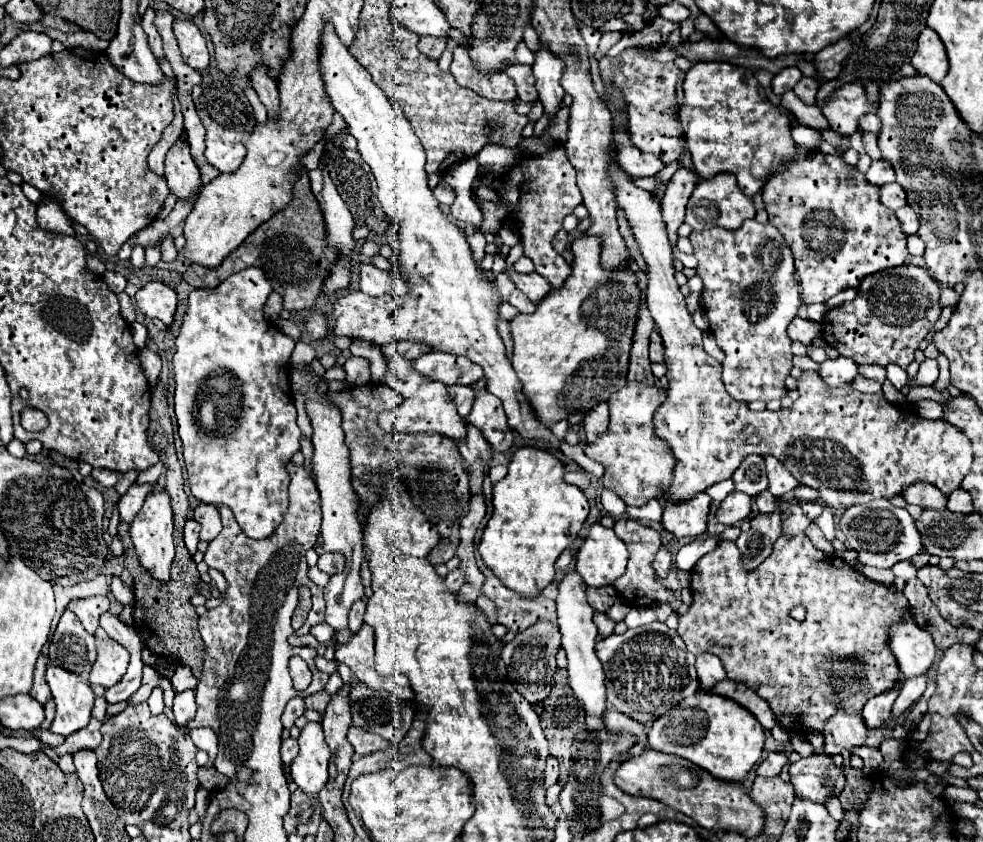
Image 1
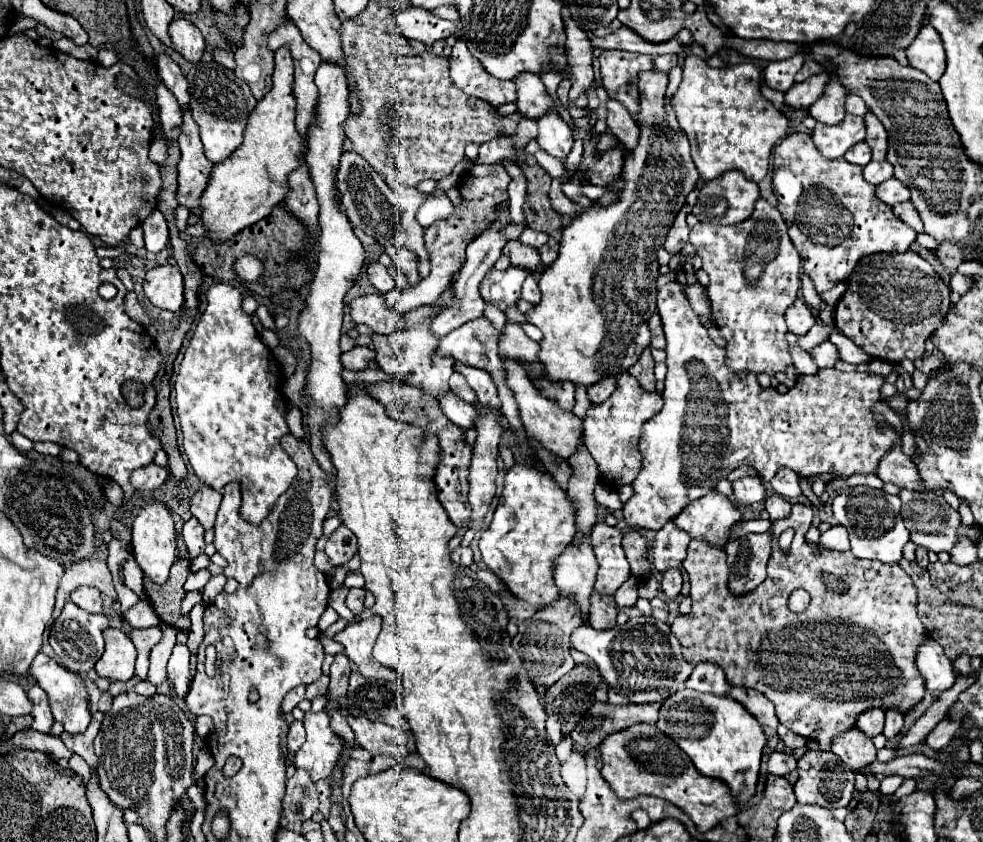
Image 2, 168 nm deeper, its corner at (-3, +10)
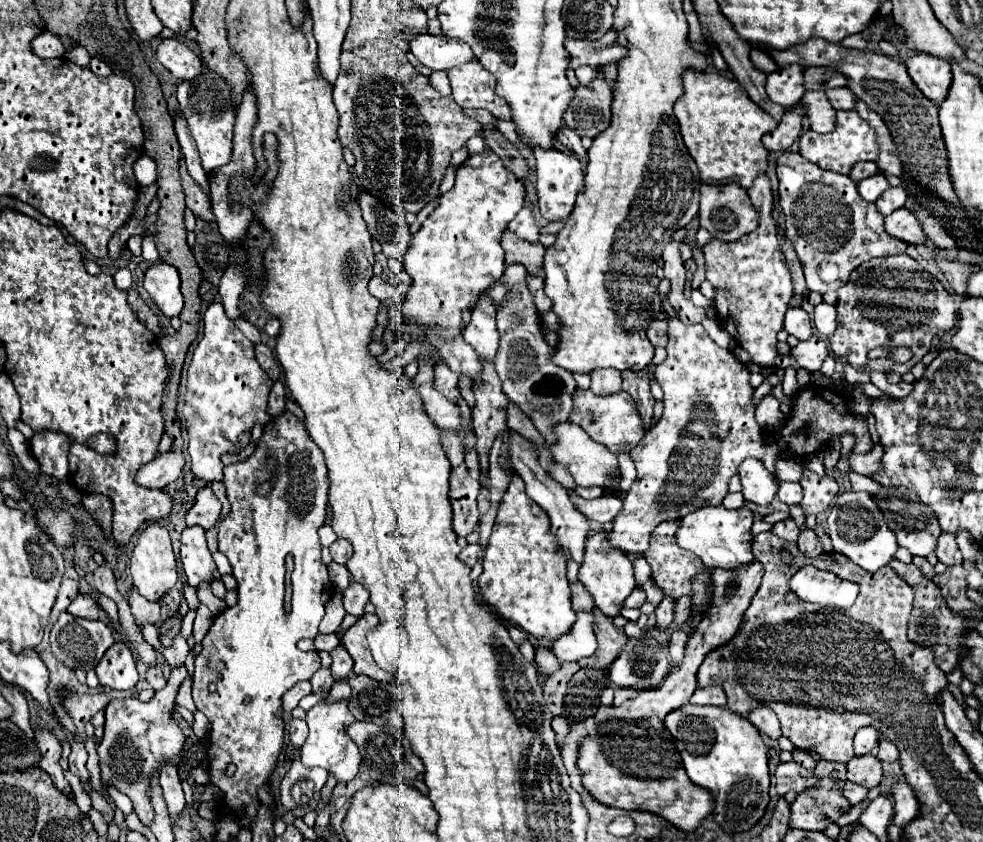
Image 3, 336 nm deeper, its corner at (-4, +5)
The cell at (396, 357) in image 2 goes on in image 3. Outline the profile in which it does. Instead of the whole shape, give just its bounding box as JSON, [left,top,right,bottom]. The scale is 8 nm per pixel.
[402,149,526,337]

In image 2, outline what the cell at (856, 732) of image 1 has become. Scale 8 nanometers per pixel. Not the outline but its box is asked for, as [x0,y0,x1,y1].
[831,726,875,768]

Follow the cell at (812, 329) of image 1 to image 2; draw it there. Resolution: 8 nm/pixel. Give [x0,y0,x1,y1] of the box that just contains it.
[785,300,817,336]

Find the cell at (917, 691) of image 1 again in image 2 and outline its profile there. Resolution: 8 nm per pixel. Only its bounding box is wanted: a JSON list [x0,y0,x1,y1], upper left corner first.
[883,708,903,738]

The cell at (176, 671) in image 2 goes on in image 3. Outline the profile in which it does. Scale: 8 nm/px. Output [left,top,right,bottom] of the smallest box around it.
[164,633,190,667]

